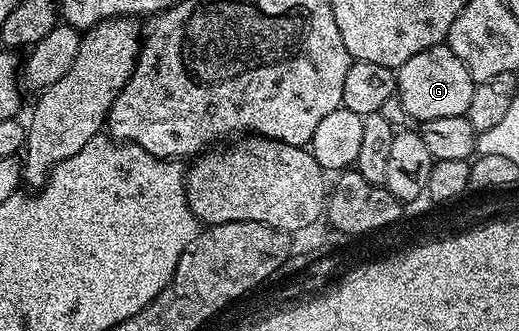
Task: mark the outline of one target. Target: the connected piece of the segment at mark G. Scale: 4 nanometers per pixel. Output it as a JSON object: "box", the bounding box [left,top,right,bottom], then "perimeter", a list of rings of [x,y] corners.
{"box":[396,44,474,123],"perimeter":[[[447,44],[432,46],[423,52],[415,52],[407,64],[396,67],[397,93],[410,119],[417,118],[418,123],[427,120],[439,120],[442,116],[466,116],[471,106],[474,89],[473,71],[451,52]]]}

